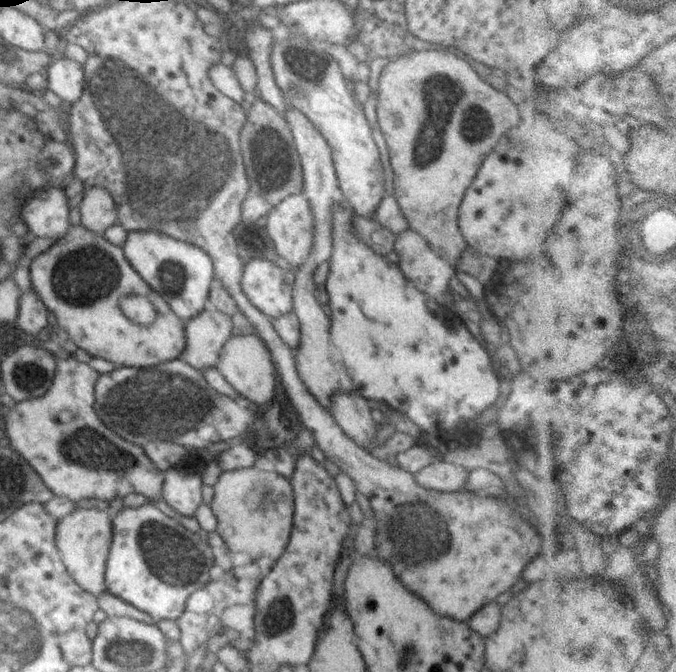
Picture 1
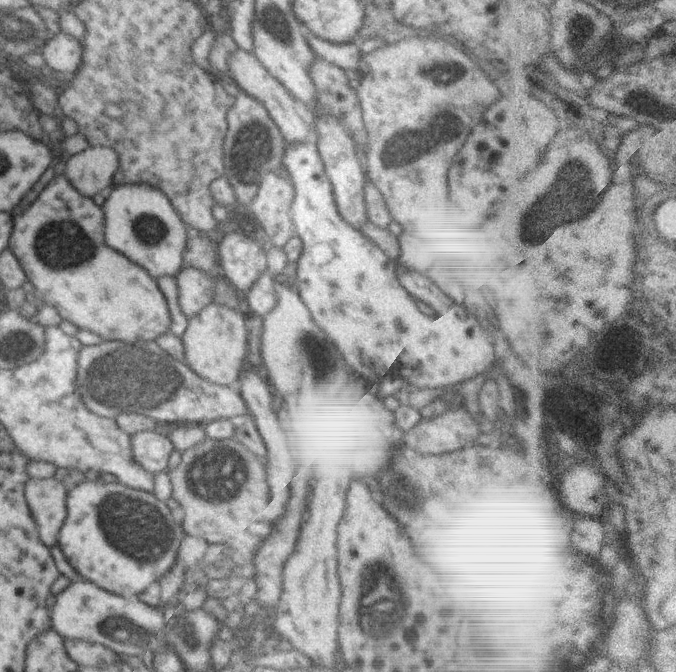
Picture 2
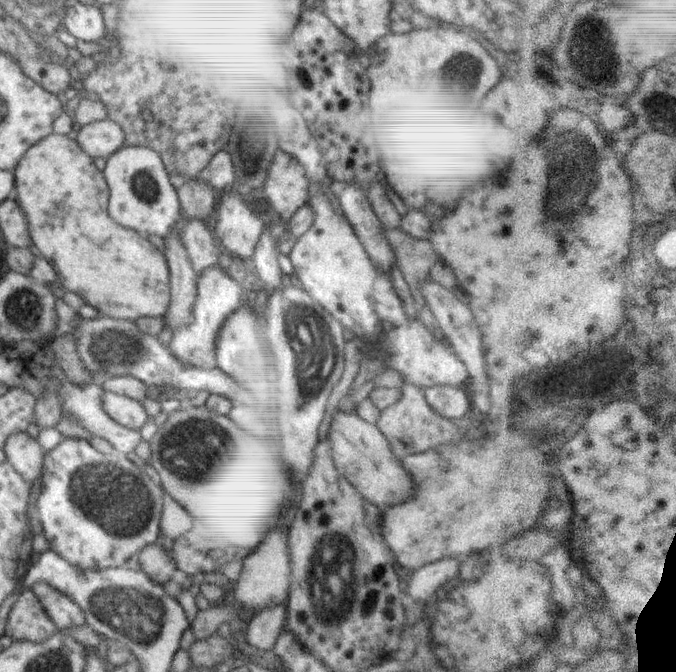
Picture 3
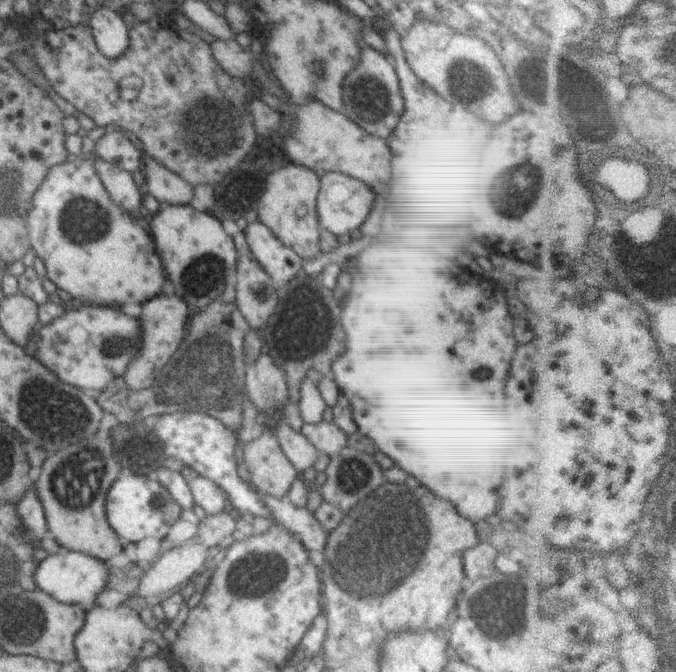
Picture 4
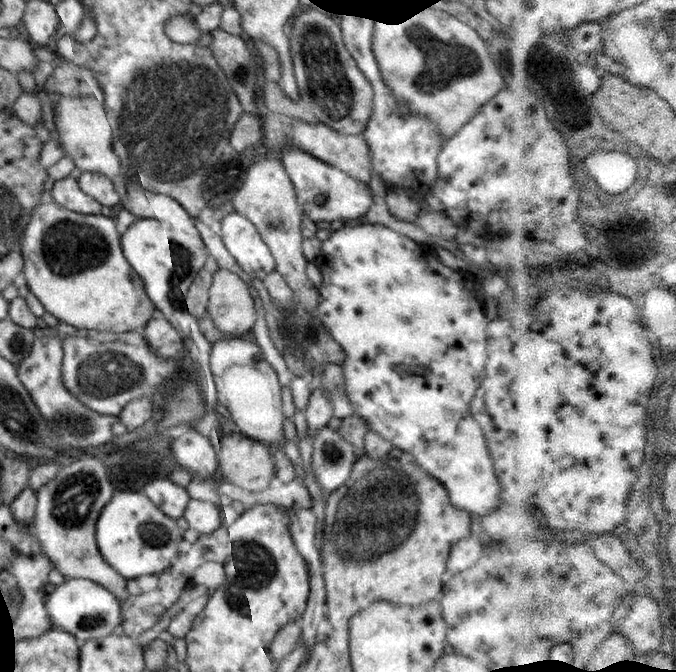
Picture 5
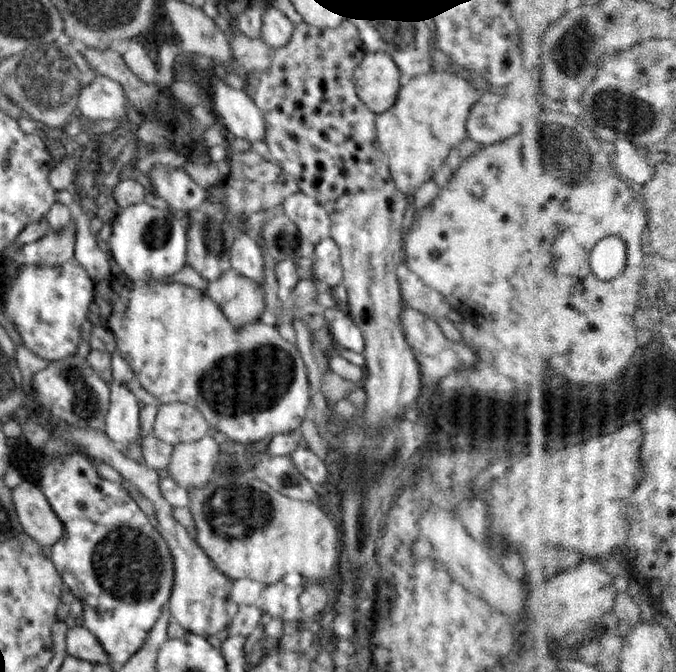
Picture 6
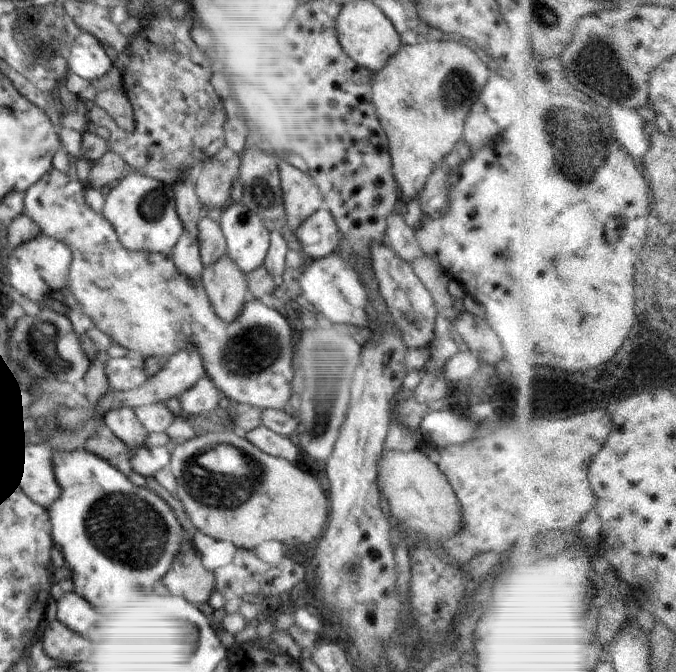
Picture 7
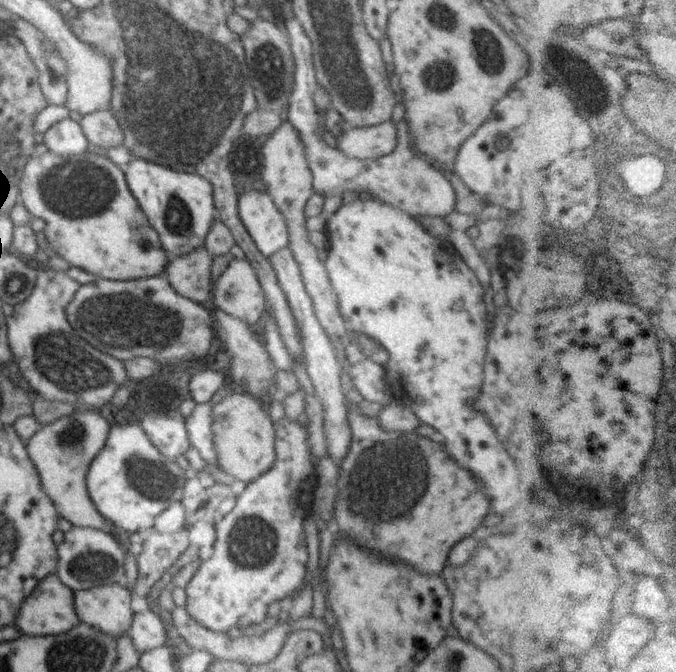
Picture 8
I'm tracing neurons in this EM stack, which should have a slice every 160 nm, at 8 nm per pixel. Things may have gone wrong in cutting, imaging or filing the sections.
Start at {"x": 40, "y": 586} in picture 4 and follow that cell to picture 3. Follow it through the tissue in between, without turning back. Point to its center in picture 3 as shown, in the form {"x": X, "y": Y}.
{"x": 124, "y": 605}

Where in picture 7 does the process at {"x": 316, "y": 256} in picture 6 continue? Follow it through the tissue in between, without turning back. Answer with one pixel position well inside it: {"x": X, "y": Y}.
{"x": 319, "y": 236}

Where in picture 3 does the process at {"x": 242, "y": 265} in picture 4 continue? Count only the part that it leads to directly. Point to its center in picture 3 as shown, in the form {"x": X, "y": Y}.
{"x": 218, "y": 295}

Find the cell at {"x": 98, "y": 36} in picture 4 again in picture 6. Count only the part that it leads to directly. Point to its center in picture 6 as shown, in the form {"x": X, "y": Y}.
{"x": 103, "y": 99}

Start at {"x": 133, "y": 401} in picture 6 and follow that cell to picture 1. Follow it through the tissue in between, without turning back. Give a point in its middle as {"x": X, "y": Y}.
{"x": 183, "y": 492}

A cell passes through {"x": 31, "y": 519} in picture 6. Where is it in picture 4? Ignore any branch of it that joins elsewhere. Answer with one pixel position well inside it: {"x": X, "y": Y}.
{"x": 74, "y": 485}

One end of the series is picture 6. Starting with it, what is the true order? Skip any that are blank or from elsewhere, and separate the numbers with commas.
6, 7, 3, 2, 1, 8, 5, 4

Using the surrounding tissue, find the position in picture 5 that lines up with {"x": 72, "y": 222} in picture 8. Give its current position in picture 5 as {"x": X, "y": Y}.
{"x": 69, "y": 280}

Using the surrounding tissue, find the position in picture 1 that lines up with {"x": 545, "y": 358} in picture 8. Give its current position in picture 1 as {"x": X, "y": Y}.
{"x": 559, "y": 409}

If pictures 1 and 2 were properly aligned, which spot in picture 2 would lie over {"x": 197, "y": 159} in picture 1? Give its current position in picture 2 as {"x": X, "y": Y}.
{"x": 181, "y": 131}

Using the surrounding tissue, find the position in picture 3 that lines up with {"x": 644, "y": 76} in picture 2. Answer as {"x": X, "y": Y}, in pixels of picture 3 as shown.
{"x": 653, "y": 73}

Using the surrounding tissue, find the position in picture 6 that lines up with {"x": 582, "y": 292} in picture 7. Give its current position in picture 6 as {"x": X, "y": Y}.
{"x": 592, "y": 316}

